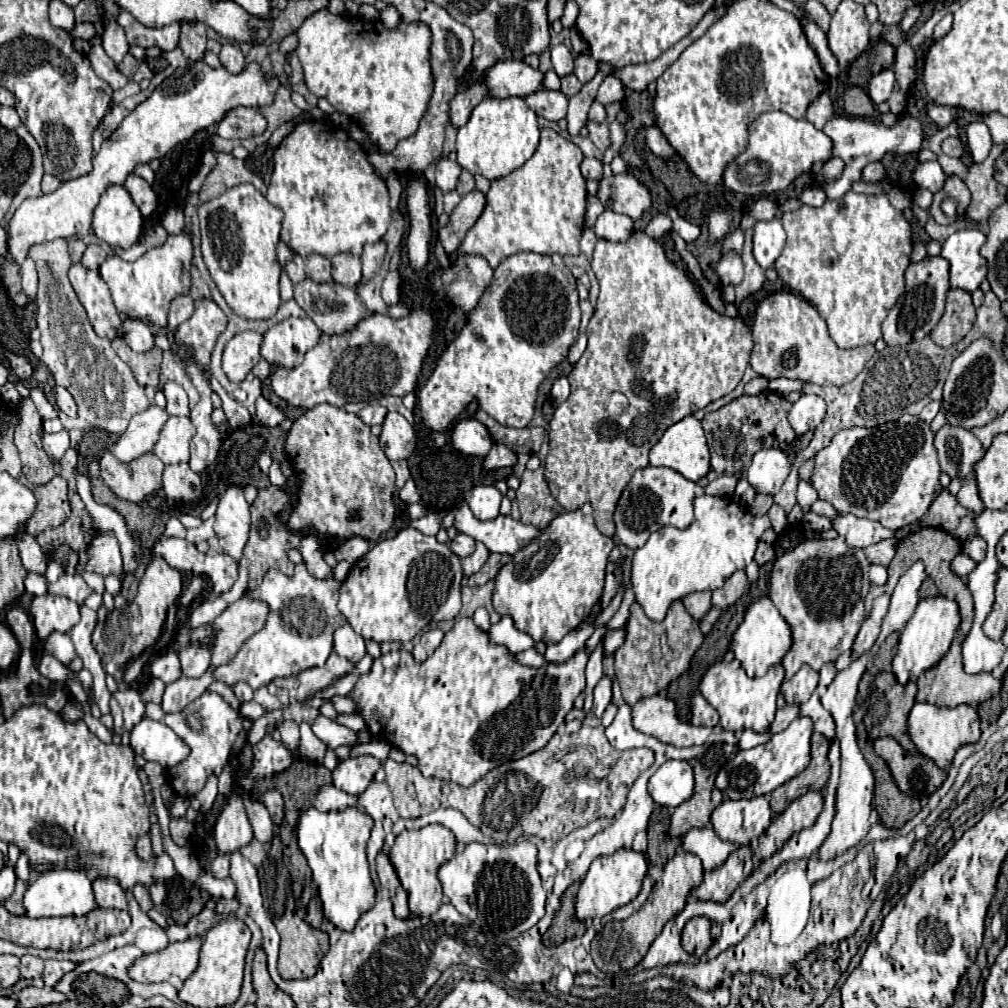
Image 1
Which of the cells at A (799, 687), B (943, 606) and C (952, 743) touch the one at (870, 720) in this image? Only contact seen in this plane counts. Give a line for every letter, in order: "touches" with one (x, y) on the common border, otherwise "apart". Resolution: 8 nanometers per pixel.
A: apart
B: touches (896, 678)
C: touches (908, 731)

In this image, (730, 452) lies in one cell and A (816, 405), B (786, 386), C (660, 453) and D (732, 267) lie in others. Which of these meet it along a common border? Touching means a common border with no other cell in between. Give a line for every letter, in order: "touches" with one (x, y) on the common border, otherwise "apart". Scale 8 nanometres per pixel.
A: touches (790, 423)
B: touches (776, 392)
C: touches (707, 446)
D: apart

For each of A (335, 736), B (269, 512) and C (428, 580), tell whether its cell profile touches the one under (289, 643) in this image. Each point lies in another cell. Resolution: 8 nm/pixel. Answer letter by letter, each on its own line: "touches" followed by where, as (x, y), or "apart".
A: apart
B: touches (277, 569)
C: touches (337, 604)

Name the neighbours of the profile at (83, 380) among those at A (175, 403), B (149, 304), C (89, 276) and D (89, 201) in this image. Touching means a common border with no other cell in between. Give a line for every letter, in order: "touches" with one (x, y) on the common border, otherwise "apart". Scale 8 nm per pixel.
A: apart
B: apart
C: touches (84, 307)
D: touches (44, 242)

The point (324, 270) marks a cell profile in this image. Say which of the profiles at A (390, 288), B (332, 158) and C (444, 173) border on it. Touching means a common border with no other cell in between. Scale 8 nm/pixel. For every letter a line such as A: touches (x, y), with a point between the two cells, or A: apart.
A: apart
B: touches (319, 254)
C: apart

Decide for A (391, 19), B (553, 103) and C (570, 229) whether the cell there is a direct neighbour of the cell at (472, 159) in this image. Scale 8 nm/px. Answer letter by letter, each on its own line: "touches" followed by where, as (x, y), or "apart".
A: apart
B: touches (530, 107)
C: touches (524, 163)

